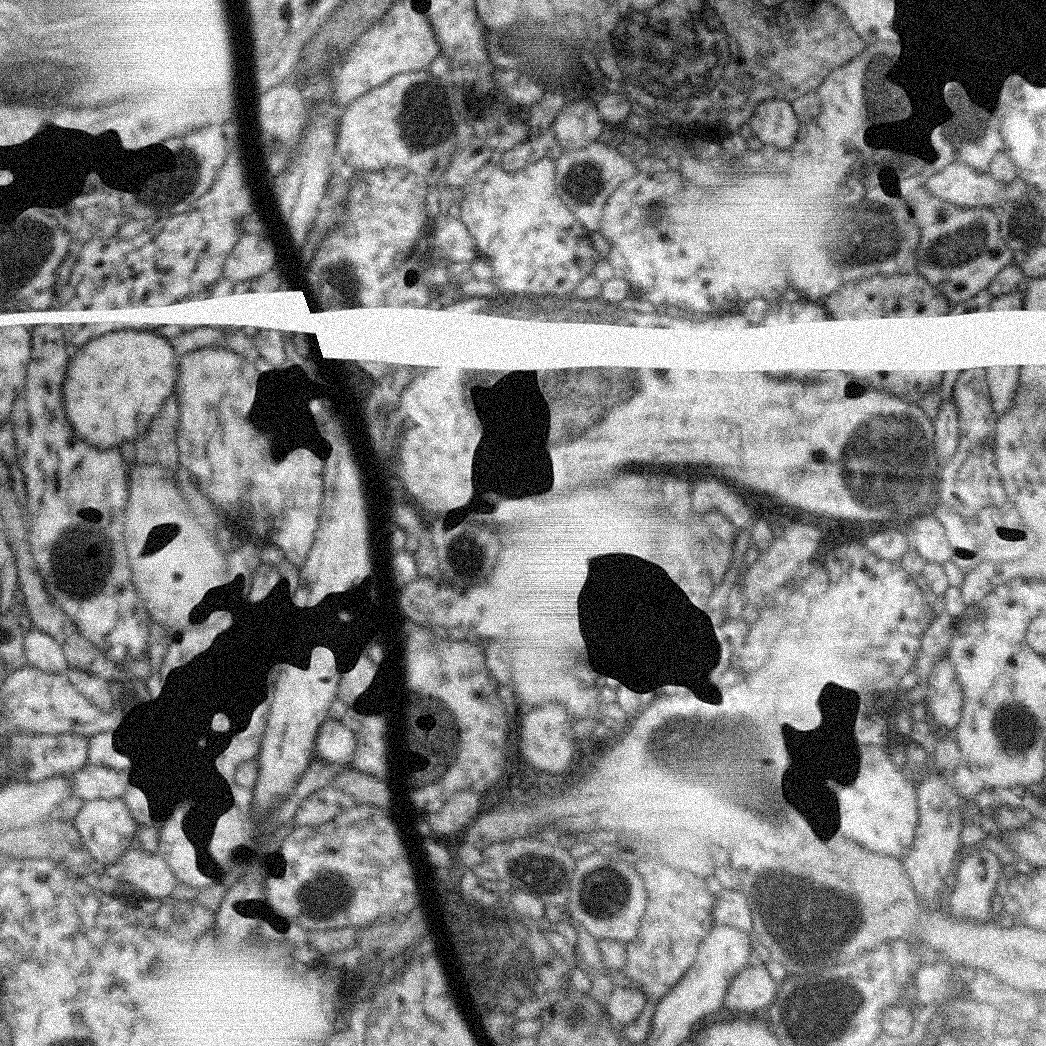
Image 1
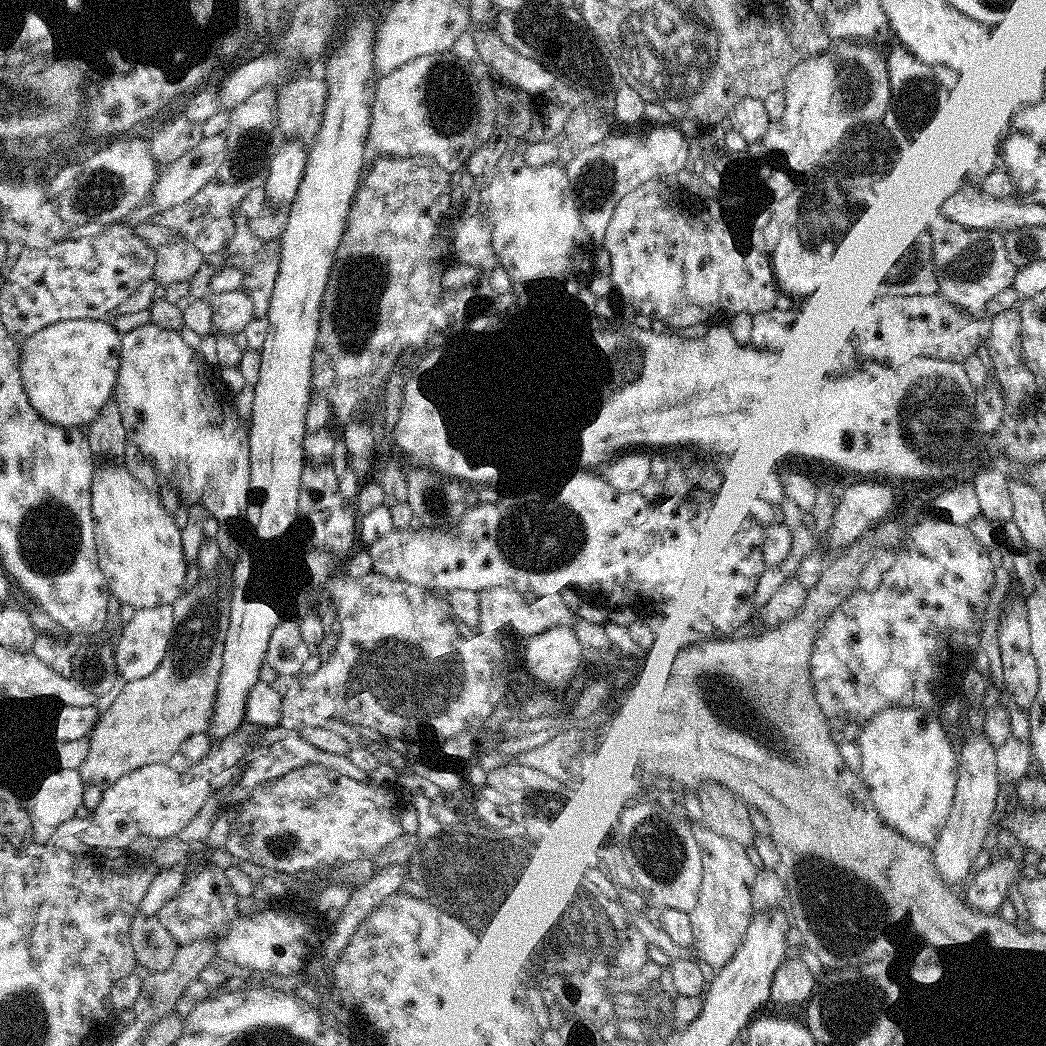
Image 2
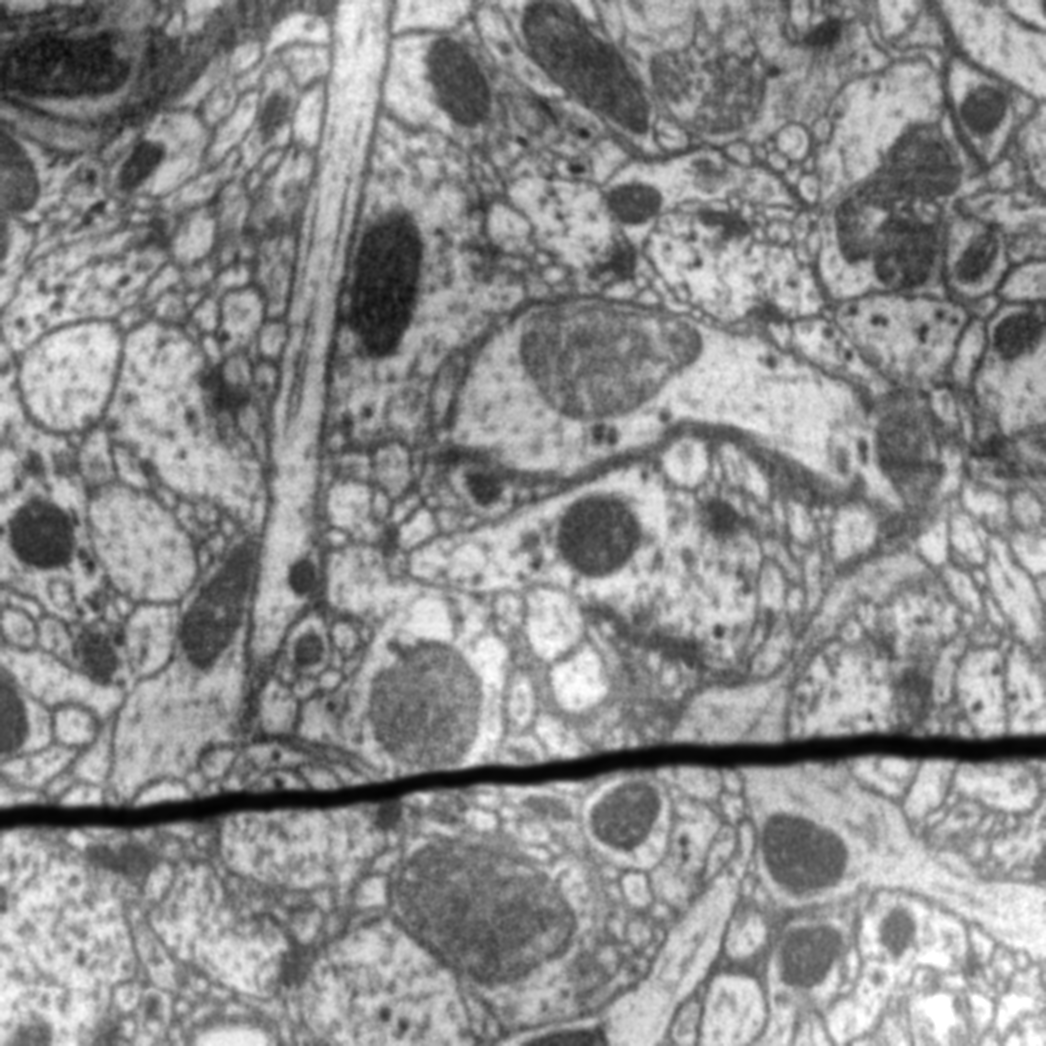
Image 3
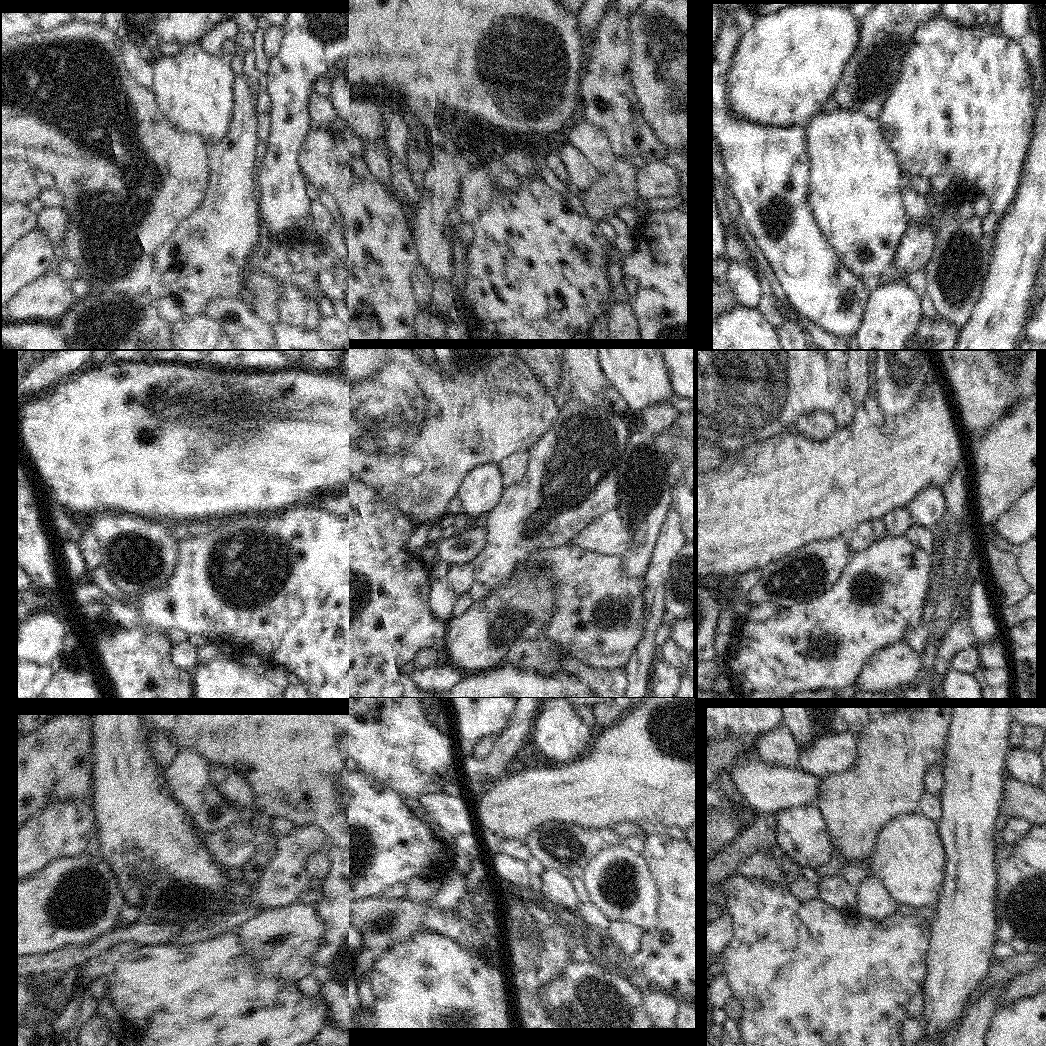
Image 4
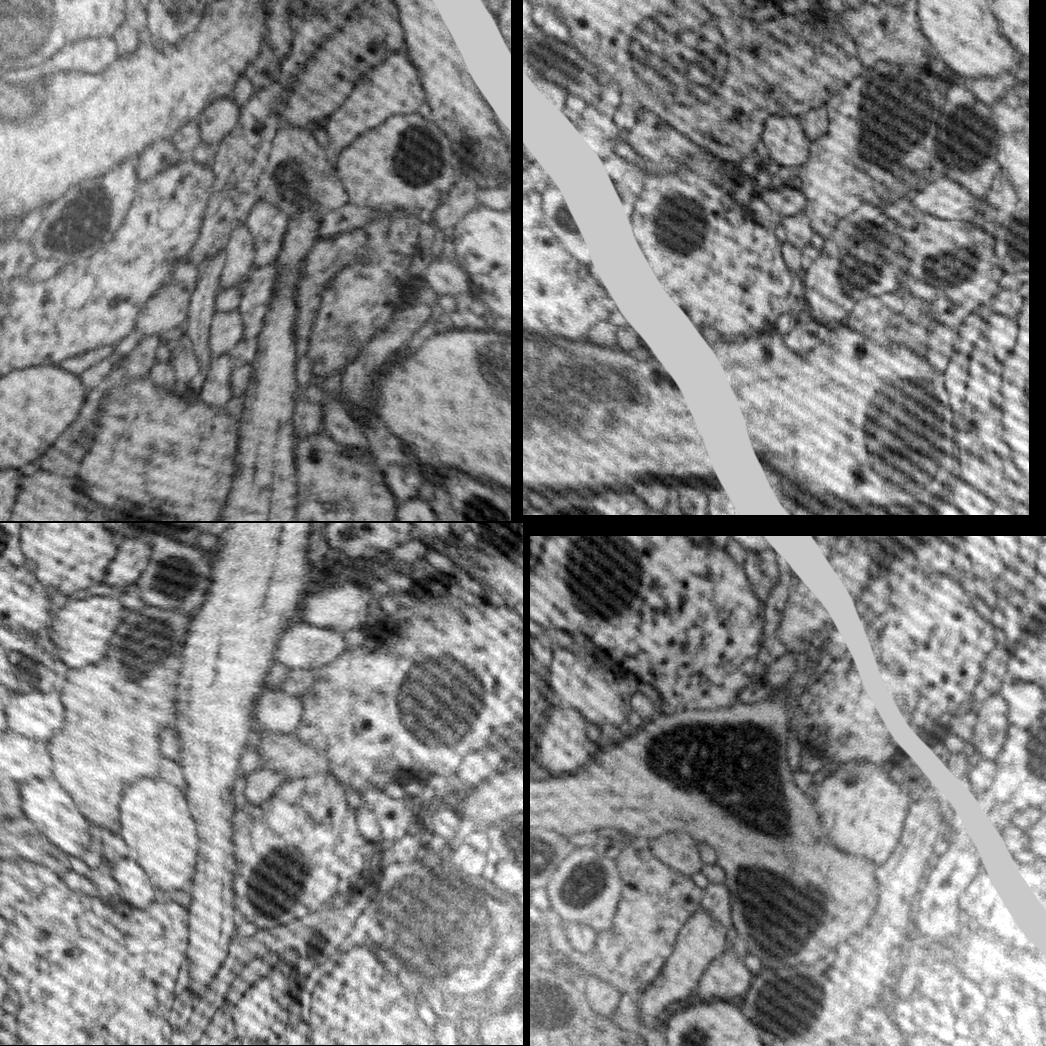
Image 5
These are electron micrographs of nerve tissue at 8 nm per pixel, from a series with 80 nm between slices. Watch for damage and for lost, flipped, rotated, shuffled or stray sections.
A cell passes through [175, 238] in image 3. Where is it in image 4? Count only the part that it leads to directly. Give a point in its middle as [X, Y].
[899, 666]

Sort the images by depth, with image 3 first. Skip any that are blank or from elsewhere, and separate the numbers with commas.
3, 2, 1, 5, 4

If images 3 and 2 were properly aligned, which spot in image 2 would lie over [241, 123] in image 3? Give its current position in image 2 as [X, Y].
[210, 155]

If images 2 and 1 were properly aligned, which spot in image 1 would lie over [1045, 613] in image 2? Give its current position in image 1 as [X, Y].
[970, 636]

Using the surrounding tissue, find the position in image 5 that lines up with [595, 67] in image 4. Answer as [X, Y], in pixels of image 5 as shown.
[971, 419]

